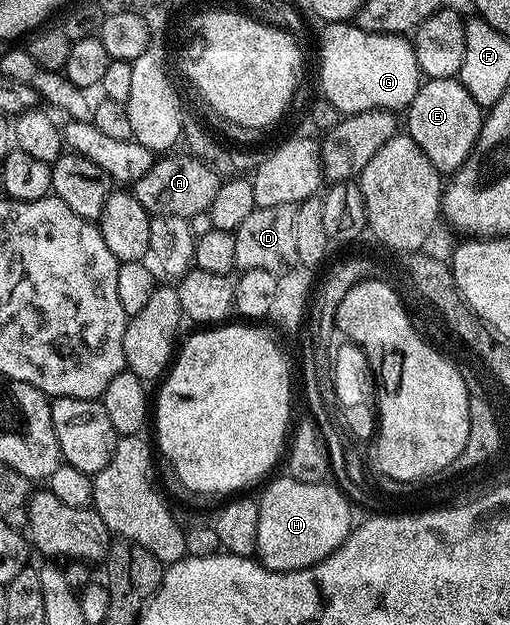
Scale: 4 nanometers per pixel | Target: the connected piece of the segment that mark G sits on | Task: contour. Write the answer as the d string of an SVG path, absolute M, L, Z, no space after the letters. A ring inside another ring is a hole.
M332 21L322 28L317 80L333 108L343 115L370 109L406 110L421 84L415 46L406 36L370 33L346 21Z

